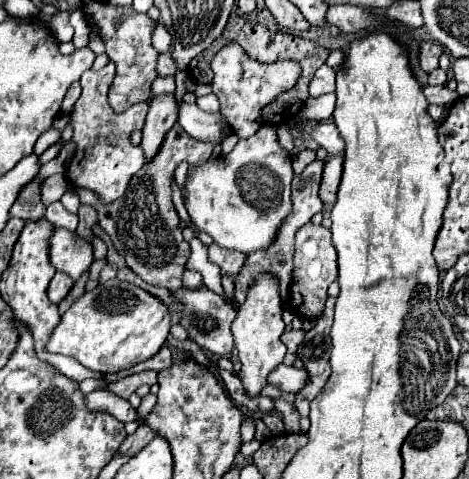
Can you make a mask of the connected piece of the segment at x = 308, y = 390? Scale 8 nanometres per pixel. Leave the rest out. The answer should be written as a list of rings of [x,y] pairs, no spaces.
[[[327,299],[327,307],[319,321],[315,321],[315,327],[305,335],[303,343],[297,349],[297,357],[305,363],[305,369],[309,371],[311,379],[307,387],[297,393],[295,407],[299,415],[307,417],[309,403],[315,399],[315,395],[321,391],[321,387],[327,383],[331,367],[329,367],[329,353],[331,353],[331,325],[333,325],[333,303],[335,299]]]

